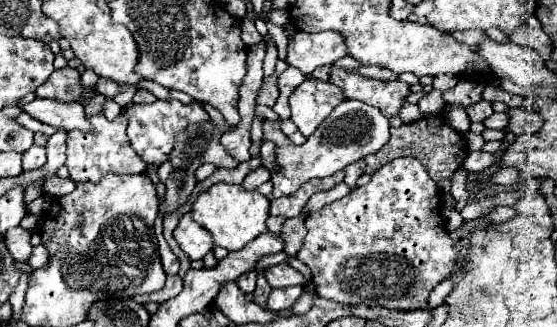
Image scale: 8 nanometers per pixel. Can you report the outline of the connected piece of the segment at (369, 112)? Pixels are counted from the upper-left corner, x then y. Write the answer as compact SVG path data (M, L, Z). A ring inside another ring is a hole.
M343 101L339 103L331 115L315 129L311 137L303 145L295 145L289 141L281 131L279 123L265 121L263 125L265 139L273 139L277 143L275 147L275 165L277 169L271 171L271 181L285 181L285 189L273 189L273 197L280 198L295 193L299 187L303 187L311 179L323 179L333 175L335 171L345 169L347 165L379 151L383 143L389 141L389 119L371 105L365 105L361 101Z

